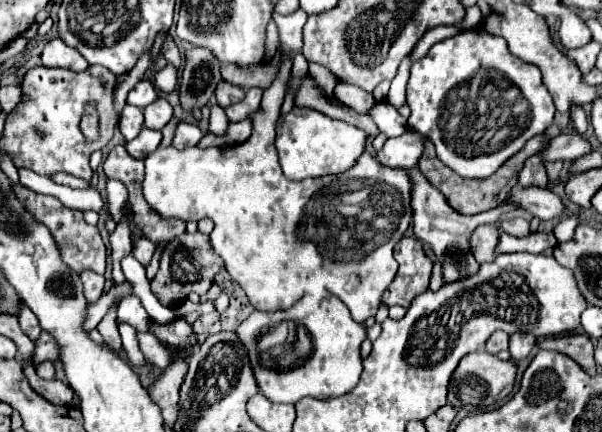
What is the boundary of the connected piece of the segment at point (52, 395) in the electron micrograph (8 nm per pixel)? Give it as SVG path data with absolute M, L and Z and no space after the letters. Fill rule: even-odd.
M24 365L24 373L30 381L30 387L36 393L40 393L44 399L48 399L50 403L54 403L54 405L70 405L72 403L72 397L74 397L72 389L66 383L62 383L60 379L50 379L50 381L40 379L32 365Z

